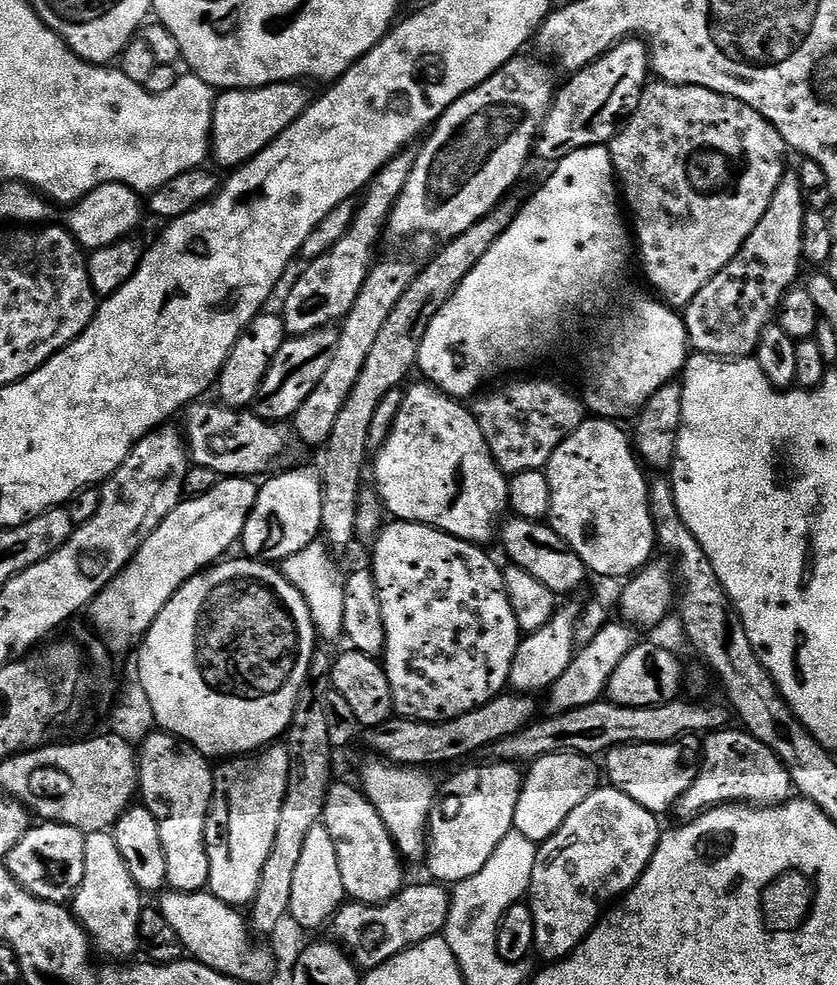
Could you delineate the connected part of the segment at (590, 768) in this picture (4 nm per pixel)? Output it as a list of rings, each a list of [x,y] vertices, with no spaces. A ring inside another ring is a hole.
[[[559,752],[533,760],[522,776],[520,797],[514,814],[515,831],[526,834],[526,838],[538,846],[543,844],[559,830],[566,818],[570,818],[570,810],[574,810],[578,802],[586,802],[601,780],[597,761],[576,752]]]

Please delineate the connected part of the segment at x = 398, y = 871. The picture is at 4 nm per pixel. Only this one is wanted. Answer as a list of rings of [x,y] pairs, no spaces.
[[[336,782],[329,787],[322,823],[330,830],[330,838],[334,838],[334,854],[338,854],[345,897],[357,904],[385,904],[405,888],[406,864],[378,810],[374,810],[363,791],[353,784]]]

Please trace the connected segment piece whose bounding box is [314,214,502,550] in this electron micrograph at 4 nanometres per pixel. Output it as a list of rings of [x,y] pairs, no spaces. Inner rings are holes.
[[[489,214],[461,236],[451,237],[445,243],[448,245],[425,268],[421,267],[417,271],[414,282],[410,282],[408,289],[398,298],[398,306],[390,310],[390,316],[378,330],[374,346],[370,346],[370,354],[366,354],[362,374],[358,374],[354,390],[346,398],[342,410],[338,410],[338,419],[334,421],[330,438],[317,451],[320,453],[316,456],[314,468],[320,477],[322,490],[320,531],[323,543],[329,549],[348,548],[352,540],[357,539],[356,510],[360,505],[362,491],[360,475],[363,472],[365,475],[366,472],[364,454],[368,448],[370,450],[370,422],[374,422],[374,410],[378,410],[378,402],[382,402],[386,394],[397,391],[409,379],[408,371],[417,367],[420,343],[434,314],[451,298],[462,278],[470,274],[470,270],[500,236],[502,223],[500,224],[498,217],[499,215]]]

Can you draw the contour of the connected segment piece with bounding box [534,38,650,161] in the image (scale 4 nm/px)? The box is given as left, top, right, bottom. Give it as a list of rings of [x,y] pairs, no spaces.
[[[639,38],[621,40],[593,64],[586,65],[581,72],[571,73],[567,79],[553,95],[552,105],[548,108],[540,133],[536,135],[534,152],[544,160],[555,161],[574,148],[607,145],[611,141],[622,121],[631,116],[638,106],[640,96],[649,83],[646,45]]]

